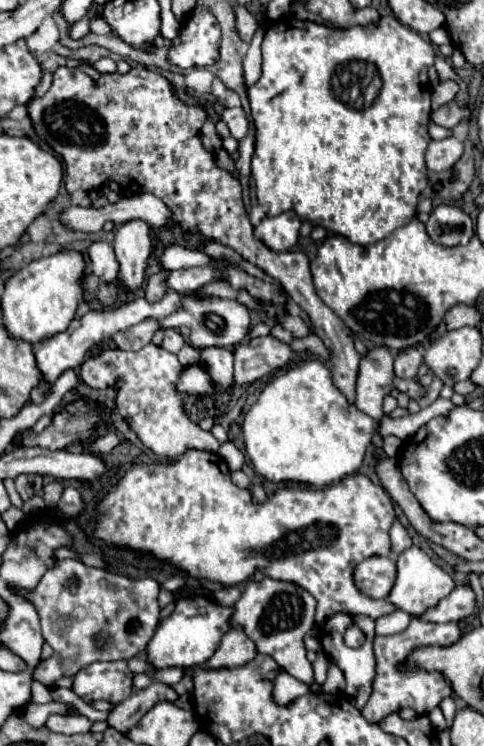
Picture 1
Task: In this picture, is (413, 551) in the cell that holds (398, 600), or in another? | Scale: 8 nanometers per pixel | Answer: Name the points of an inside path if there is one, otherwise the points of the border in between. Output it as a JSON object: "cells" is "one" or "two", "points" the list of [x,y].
{"cells":"one","points":[[408,576]]}

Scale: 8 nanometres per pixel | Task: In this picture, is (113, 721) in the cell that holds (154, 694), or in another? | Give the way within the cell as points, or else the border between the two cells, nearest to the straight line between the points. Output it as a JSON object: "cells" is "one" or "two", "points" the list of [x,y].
{"cells":"one","points":[[135,703]]}

